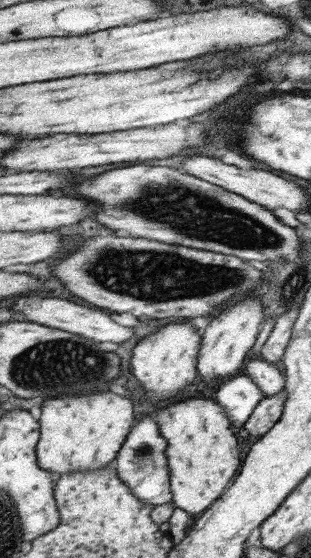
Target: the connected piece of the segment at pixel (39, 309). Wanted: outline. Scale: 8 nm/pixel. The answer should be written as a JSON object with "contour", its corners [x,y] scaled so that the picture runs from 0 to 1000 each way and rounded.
{"contour":[[[116,529],[109,532],[71,532],[71,536],[51,539],[51,554],[84,561],[90,575],[116,575],[116,579],[135,579],[135,582],[154,582],[154,586],[186,586],[186,590],[270,600],[270,604],[322,611],[322,615],[341,615],[341,611],[402,615],[437,600],[437,593],[424,586],[373,579],[354,565],[341,565],[328,557],[309,557],[309,554],[264,550],[264,547],[212,539],[212,536],[135,536],[135,532],[116,532]]]}

